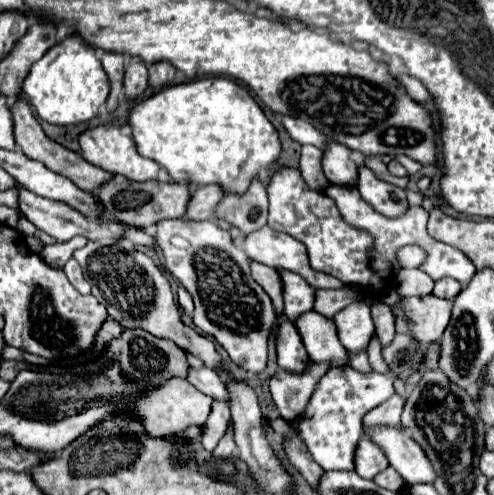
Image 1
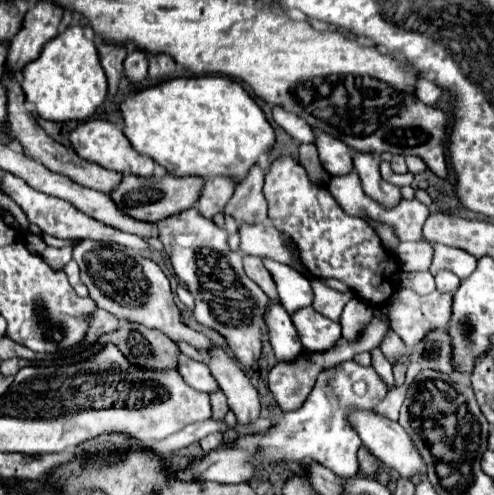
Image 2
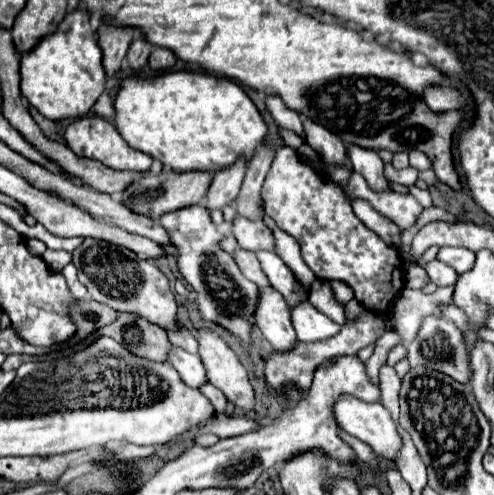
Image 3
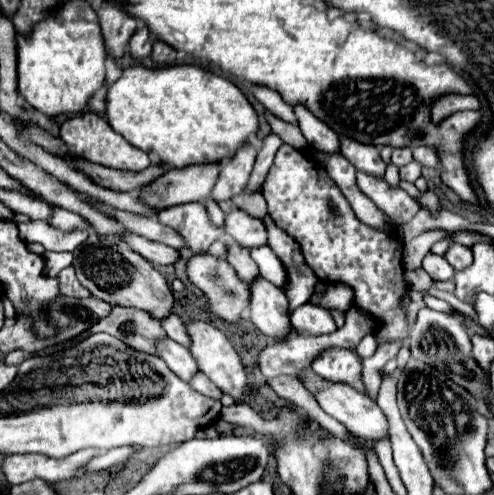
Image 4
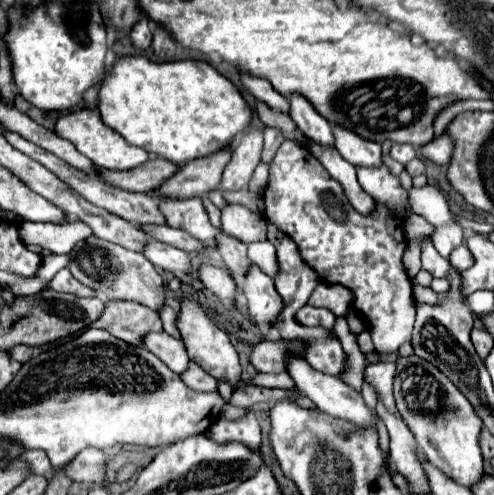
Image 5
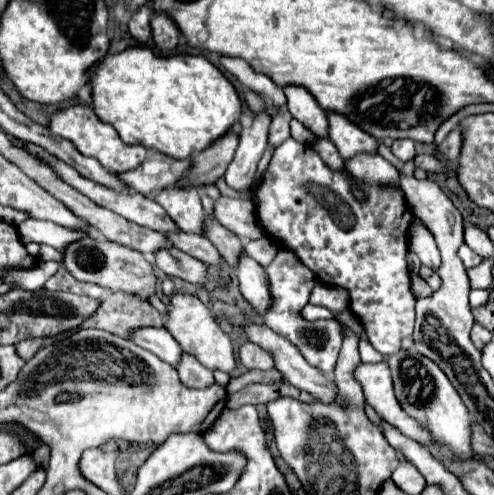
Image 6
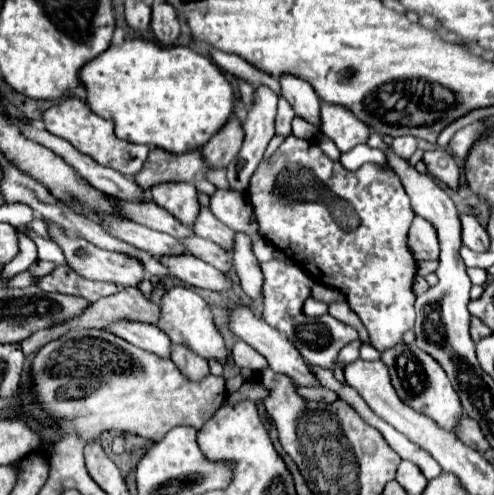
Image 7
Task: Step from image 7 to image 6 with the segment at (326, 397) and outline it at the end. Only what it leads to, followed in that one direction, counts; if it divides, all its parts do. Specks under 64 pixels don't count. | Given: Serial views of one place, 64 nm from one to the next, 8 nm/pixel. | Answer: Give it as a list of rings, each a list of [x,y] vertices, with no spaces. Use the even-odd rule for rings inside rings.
[[[248,384],[236,394],[228,394],[226,406],[228,408],[240,408],[244,404],[268,404],[270,400],[276,400],[278,396],[292,396],[304,403],[317,402],[318,400],[304,390],[292,386],[292,384]]]

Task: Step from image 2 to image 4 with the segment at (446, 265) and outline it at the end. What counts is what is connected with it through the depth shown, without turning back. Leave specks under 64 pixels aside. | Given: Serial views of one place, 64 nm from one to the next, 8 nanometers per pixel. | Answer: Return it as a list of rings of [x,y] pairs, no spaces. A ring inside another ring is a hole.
[[[456,244],[446,252],[446,260],[450,262],[450,266],[454,270],[464,270],[472,264],[472,252],[470,252],[470,248],[466,248],[462,244]]]

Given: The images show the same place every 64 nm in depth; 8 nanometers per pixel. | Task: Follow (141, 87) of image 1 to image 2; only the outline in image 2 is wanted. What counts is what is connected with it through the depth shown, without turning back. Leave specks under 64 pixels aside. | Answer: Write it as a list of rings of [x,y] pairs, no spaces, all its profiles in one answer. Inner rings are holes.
[[[132,48],[124,60],[124,70],[132,84],[140,84],[148,74],[148,52],[142,48]]]

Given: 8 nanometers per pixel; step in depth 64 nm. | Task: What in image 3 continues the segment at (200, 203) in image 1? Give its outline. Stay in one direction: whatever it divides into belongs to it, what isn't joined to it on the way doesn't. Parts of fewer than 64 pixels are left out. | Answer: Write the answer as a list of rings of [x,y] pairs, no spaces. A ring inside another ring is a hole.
[[[240,156],[240,160],[236,160],[234,164],[214,172],[216,176],[212,178],[212,184],[210,184],[208,196],[206,196],[206,204],[210,210],[222,208],[224,204],[228,204],[230,200],[234,200],[238,196],[246,170],[248,170],[248,160],[244,156]]]

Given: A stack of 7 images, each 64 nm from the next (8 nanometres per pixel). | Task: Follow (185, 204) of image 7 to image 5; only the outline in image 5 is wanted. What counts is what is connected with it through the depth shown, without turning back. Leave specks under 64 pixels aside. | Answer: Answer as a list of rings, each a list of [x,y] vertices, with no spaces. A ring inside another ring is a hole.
[[[198,196],[194,198],[160,198],[160,210],[164,212],[168,226],[180,228],[192,236],[198,236],[198,240],[214,240],[218,236],[218,228],[214,228],[208,220],[208,214],[202,206],[202,200]]]

